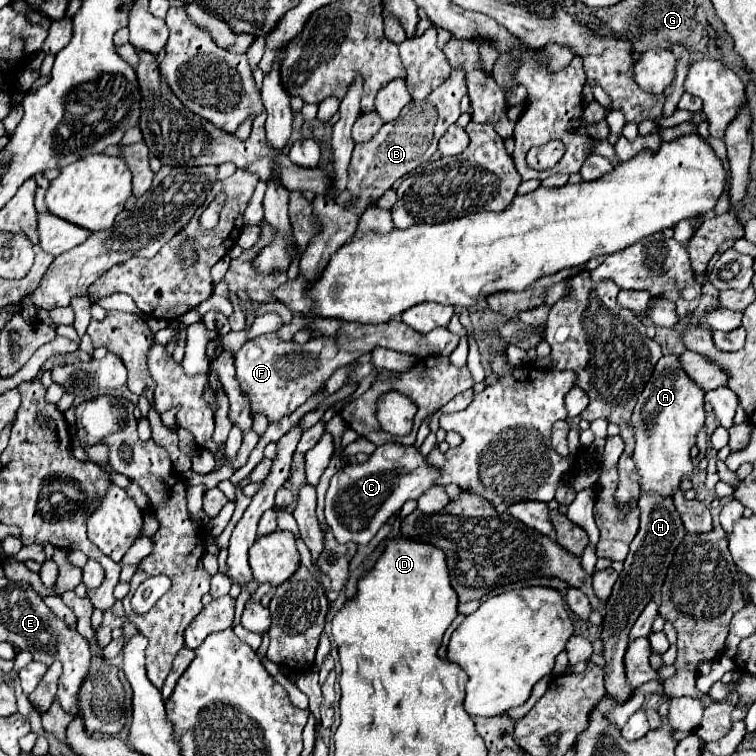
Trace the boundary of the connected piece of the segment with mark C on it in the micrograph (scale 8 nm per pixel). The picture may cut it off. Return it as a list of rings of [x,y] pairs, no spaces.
[[[400,443],[376,447],[376,451],[364,463],[350,461],[332,475],[326,491],[326,521],[332,527],[334,537],[340,543],[354,541],[358,545],[366,545],[388,521],[388,517],[400,511],[408,499],[418,499],[424,491],[434,487],[440,479],[440,473],[442,469],[430,465],[420,449]]]

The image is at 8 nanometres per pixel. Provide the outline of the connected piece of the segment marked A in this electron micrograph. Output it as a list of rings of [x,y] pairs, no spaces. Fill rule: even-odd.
[[[662,357],[654,373],[640,393],[632,411],[632,427],[636,437],[634,465],[640,475],[640,489],[644,493],[660,493],[672,497],[680,489],[682,479],[692,477],[694,463],[690,449],[696,445],[696,437],[704,427],[704,391],[694,385],[682,371],[676,357]]]

